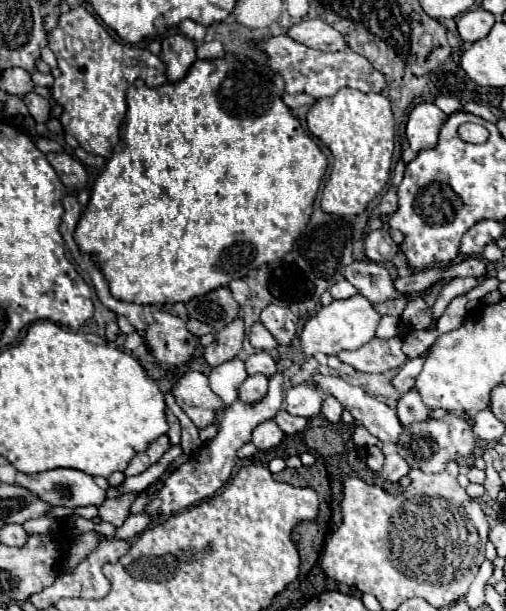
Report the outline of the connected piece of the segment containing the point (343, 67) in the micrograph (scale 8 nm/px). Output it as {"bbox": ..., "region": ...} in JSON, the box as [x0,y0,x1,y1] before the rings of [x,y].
{"bbox":[258,35,386,99],"region":[[[288,35],[264,39],[258,43],[258,47],[268,53],[270,67],[282,75],[286,83],[286,93],[308,93],[314,99],[322,99],[322,97],[336,95],[344,87],[354,87],[364,93],[370,93],[370,91],[380,93],[386,87],[384,73],[374,69],[366,57],[358,55],[352,49],[342,53],[324,53],[324,51],[310,49]]]}

